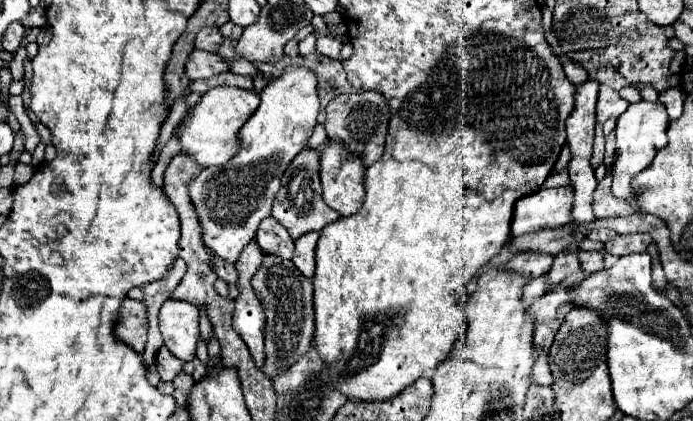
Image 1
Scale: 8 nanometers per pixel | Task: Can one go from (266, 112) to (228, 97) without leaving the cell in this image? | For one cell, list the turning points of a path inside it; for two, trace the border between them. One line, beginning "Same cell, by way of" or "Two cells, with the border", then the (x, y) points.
Two cells, with the border (202, 168), (224, 165), (235, 155), (237, 152), (236, 138), (238, 132), (247, 122), (247, 119), (255, 113), (257, 107), (259, 107), (259, 94)

